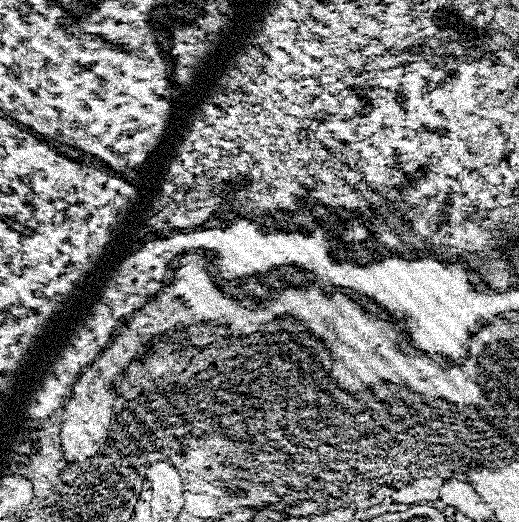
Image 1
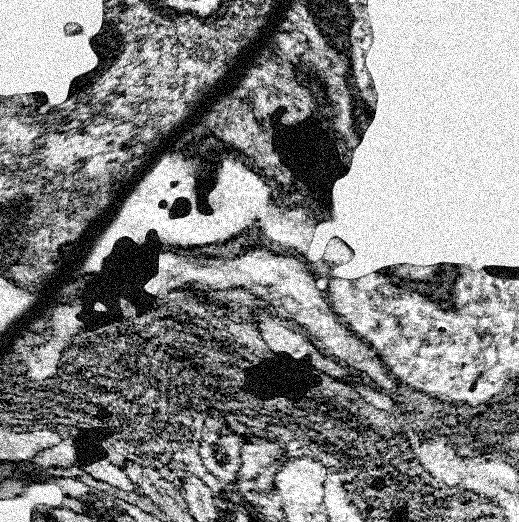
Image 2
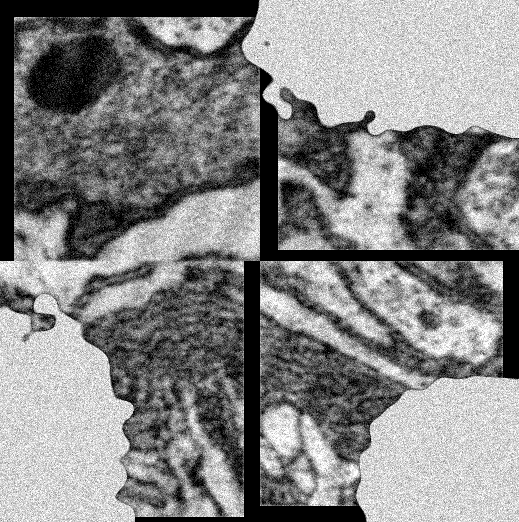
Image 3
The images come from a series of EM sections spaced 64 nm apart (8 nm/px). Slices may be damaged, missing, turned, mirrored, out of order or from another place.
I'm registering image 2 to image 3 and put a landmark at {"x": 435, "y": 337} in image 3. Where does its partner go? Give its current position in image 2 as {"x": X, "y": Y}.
{"x": 430, "y": 361}

